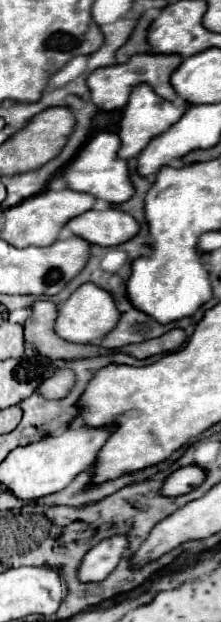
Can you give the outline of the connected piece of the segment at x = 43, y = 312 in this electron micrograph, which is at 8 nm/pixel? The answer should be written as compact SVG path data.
M35 301L31 309L33 315L25 321L25 341L33 343L41 355L49 359L71 361L111 353L99 345L79 345L61 339L53 329L53 323L57 319L57 305L53 301Z

